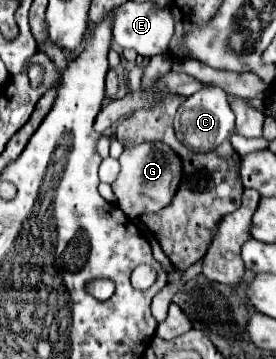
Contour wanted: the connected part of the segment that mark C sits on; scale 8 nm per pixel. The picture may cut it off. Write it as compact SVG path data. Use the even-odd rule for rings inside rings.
M208 84L196 94L188 96L176 114L174 128L176 128L178 140L184 142L184 146L188 146L190 150L196 150L196 152L214 150L230 136L230 130L234 128L234 114L228 102L228 94L220 86Z

